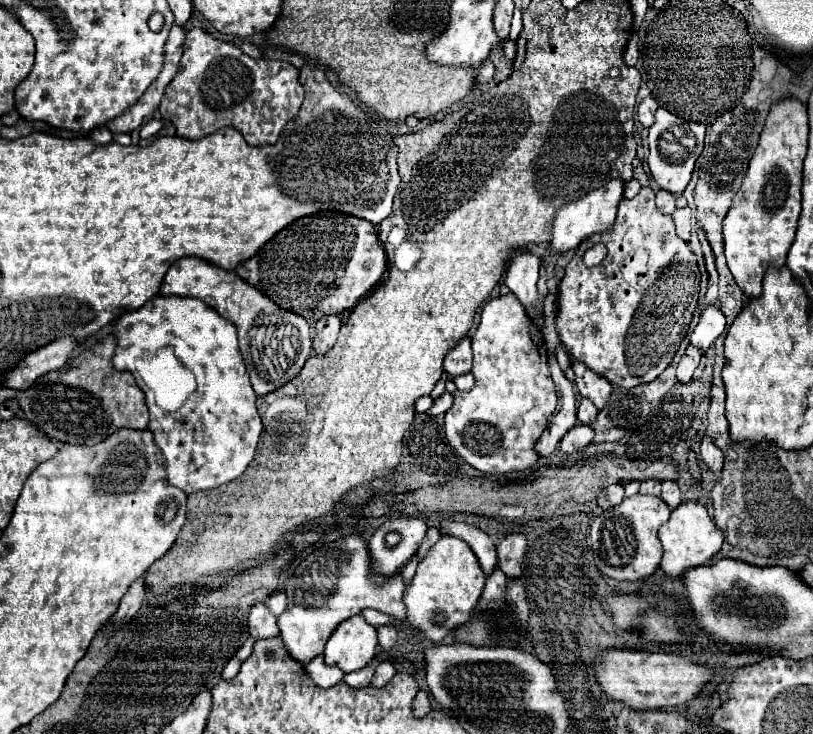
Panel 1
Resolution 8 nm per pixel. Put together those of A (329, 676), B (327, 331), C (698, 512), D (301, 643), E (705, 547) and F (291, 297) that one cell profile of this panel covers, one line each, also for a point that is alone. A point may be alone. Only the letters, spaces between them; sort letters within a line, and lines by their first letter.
A
B
C E
D
F

